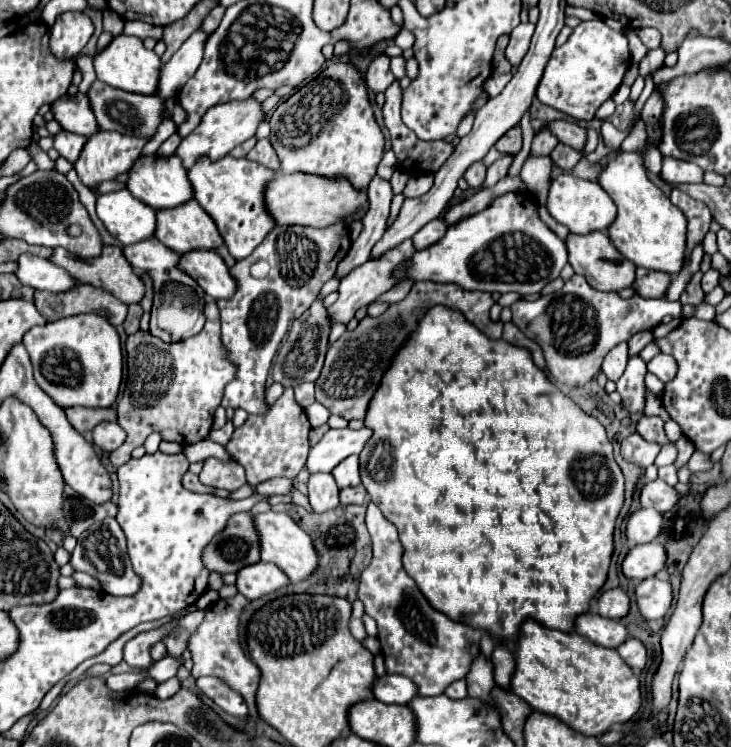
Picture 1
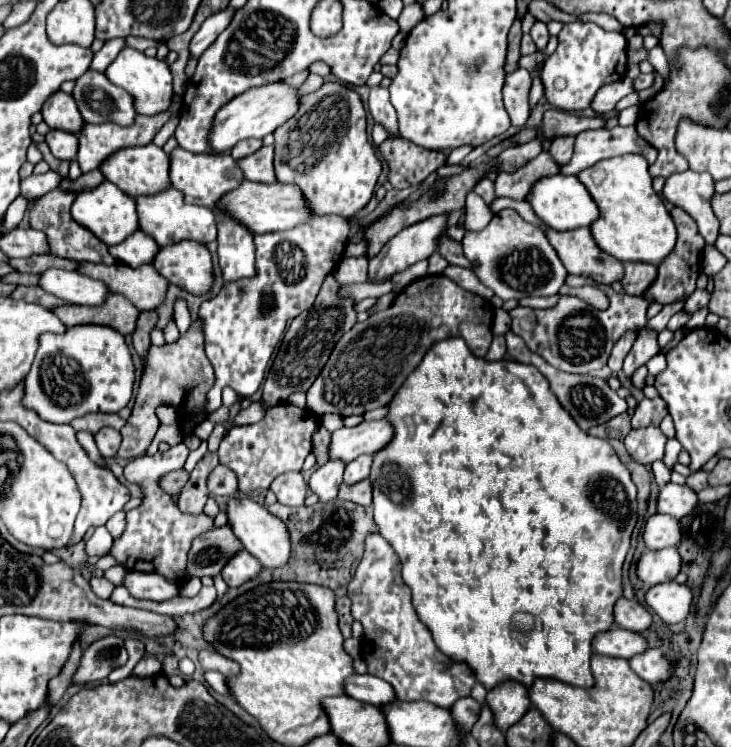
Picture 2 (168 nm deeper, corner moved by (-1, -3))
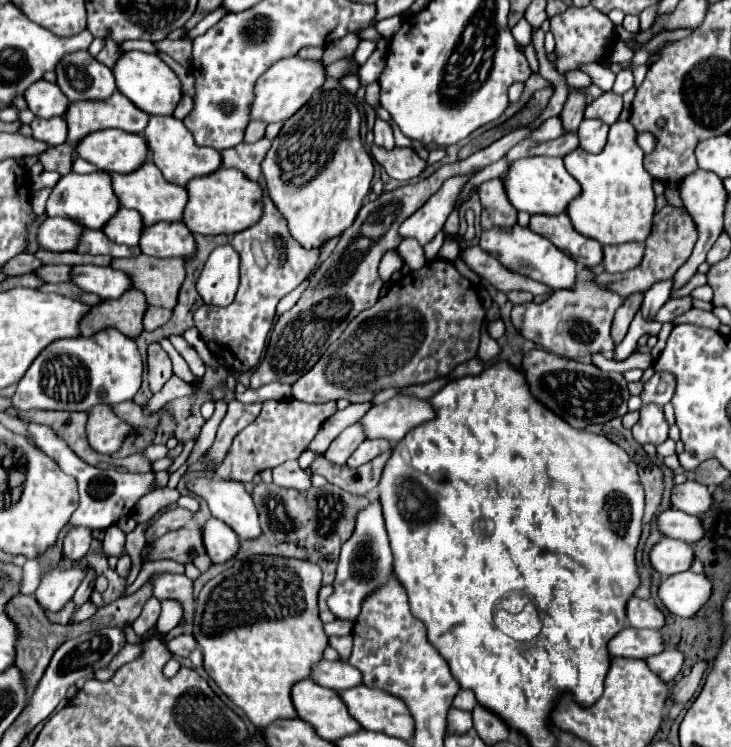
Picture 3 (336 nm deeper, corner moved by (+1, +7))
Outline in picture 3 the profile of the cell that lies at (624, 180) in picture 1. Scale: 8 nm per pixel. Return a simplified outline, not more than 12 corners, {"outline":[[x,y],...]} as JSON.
{"outline":[[630,123],[606,147],[564,157],[582,191],[578,233],[602,245],[646,241],[652,177]]}

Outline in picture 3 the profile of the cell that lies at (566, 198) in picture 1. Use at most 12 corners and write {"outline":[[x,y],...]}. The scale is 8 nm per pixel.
{"outline":[[560,157],[512,161],[508,201],[530,215],[566,209],[580,185]]}

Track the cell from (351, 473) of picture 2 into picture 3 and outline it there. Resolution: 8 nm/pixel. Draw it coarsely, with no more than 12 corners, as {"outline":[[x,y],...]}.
{"outline":[[366,439],[350,455],[348,465],[360,465],[372,461],[384,449],[386,439]]}

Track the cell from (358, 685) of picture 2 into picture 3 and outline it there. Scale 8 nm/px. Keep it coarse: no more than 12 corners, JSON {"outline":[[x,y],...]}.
{"outline":[[324,659],[312,665],[310,679],[340,691],[358,685],[350,663]]}

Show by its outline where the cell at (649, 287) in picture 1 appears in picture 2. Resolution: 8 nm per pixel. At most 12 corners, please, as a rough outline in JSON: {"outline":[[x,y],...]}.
{"outline":[[624,263],[628,295],[644,295],[658,275],[648,263]]}

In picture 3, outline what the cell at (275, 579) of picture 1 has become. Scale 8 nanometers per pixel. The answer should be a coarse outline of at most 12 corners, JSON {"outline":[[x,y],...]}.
{"outline":[[208,519],[202,541],[212,563],[238,551],[238,537],[222,521]]}

